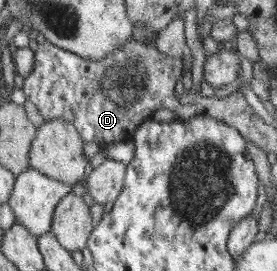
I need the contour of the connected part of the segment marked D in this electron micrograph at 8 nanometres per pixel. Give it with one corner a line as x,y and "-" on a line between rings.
131,38
130,42
119,46
113,54
103,60
83,58
70,50
46,41
38,45
35,56
35,68
26,78
24,93
28,100
36,105
43,120
65,119
74,123
82,135
84,142
127,142
133,141
136,130
147,121
159,108
168,108
181,119
197,116
197,108
193,104
181,104
173,94
177,82
183,74
183,57
173,58
162,54
155,46

